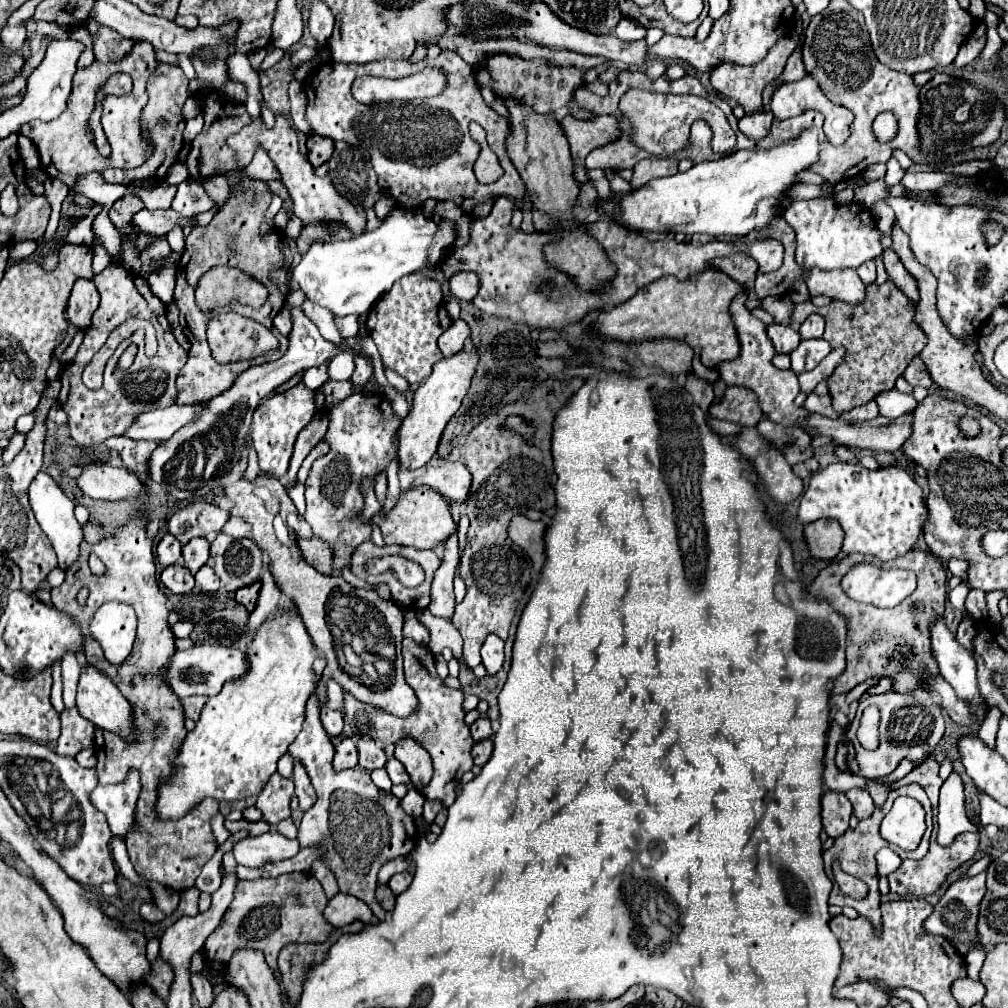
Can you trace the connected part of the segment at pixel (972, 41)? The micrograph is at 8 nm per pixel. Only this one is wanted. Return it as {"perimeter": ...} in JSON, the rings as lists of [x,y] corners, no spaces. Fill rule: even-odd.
{"perimeter":[[[970,36],[970,38],[962,44],[962,48],[960,48],[960,52],[958,52],[956,60],[954,60],[954,66],[962,68],[962,66],[974,62],[974,58],[982,52],[984,44],[986,44],[986,38],[972,38],[972,36]]]}

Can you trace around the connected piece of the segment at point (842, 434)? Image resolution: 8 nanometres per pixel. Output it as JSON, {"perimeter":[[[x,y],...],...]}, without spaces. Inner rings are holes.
{"perimeter":[[[812,414],[812,422],[820,426],[822,436],[834,438],[834,442],[854,448],[872,448],[884,452],[898,452],[908,440],[912,416],[904,414],[900,418],[878,416],[868,422],[840,422],[840,418],[830,420],[820,414]]]}

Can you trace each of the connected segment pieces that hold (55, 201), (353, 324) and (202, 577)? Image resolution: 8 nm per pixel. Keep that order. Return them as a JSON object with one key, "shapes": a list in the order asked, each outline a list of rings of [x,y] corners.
{"shapes":[[[[49,178],[44,183],[44,187],[45,196],[47,197],[52,210],[46,232],[42,238],[43,242],[52,239],[54,236],[60,219],[62,203],[68,196],[70,190],[69,187],[58,178]]],[[[344,316],[336,318],[336,326],[344,338],[352,338],[358,332],[358,316]]],[[[202,566],[202,568],[194,574],[194,578],[196,578],[196,584],[198,584],[204,592],[216,592],[216,590],[218,590],[220,580],[218,580],[218,576],[214,574],[214,570],[212,570],[210,566]]]]}

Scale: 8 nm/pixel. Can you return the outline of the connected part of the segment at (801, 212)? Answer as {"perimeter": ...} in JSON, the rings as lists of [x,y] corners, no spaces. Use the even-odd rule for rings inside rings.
{"perimeter":[[[824,198],[798,200],[786,208],[784,220],[796,230],[796,240],[798,240],[796,262],[804,270],[858,268],[864,262],[882,256],[884,252],[882,242],[880,242],[884,232],[876,228],[876,222],[870,210],[858,202],[838,204],[834,200],[824,200]]]}

